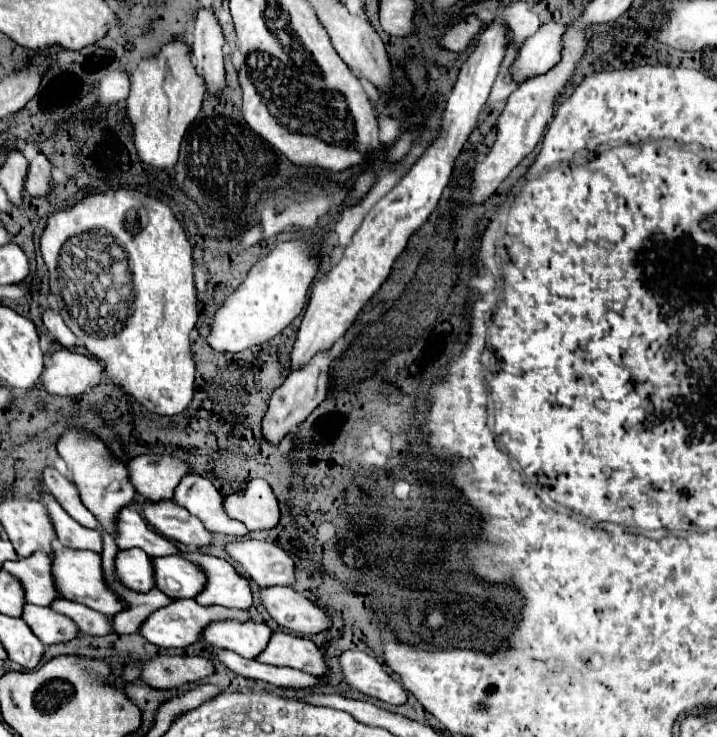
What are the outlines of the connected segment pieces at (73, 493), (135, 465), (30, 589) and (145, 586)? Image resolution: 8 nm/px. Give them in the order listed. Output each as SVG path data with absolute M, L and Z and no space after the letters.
M46 468L44 470L44 486L50 494L54 494L54 498L58 500L58 504L84 528L98 528L98 520L94 518L94 514L90 514L86 510L86 506L82 506L80 502L80 494L78 488L74 486L72 480L68 480L66 476L62 476L56 468Z
M168 454L136 456L128 462L130 482L146 502L174 500L174 490L186 474L194 472L188 460Z
M32 554L30 558L20 558L18 562L6 562L4 570L22 582L30 604L50 606L56 598L60 598L52 576L52 558L48 554Z
M130 548L130 550L120 550L116 556L116 574L126 582L126 586L146 592L152 590L154 584L154 568L150 556L146 556L144 550Z

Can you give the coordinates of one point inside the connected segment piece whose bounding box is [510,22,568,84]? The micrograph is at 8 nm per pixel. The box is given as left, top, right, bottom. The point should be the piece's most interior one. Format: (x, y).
(541, 52)

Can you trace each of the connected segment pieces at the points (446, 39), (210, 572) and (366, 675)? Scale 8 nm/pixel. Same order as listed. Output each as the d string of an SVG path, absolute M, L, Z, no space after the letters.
M466 16L458 24L450 26L438 38L438 42L440 42L442 48L446 48L450 52L462 52L468 46L468 42L480 32L480 28L482 28L482 22L476 16Z
M182 554L194 564L202 566L206 570L208 582L202 594L198 594L196 602L200 606L224 606L224 608L238 608L248 610L252 606L252 592L250 582L242 574L236 572L236 568L220 558L206 556L206 554Z
M344 652L340 664L350 686L386 704L406 704L406 690L380 666L376 658L364 652Z

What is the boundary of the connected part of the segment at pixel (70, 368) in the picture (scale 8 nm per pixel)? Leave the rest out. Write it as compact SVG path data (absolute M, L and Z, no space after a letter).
M64 348L54 352L50 358L52 366L46 366L40 378L40 384L48 394L78 396L106 380L104 364L96 358Z

